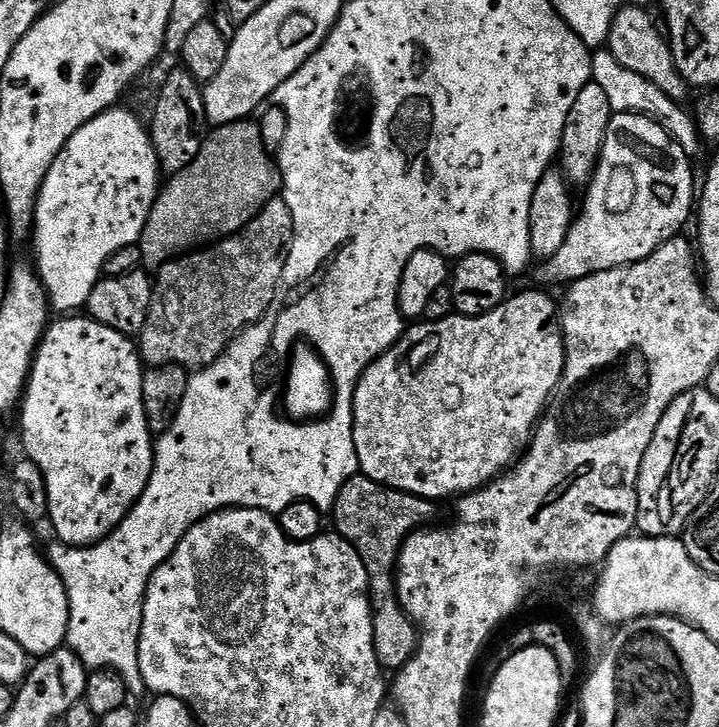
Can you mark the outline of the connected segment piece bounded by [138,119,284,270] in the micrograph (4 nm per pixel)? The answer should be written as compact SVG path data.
M247 119L219 125L213 131L216 133L212 132L205 139L198 156L159 189L148 215L144 234L138 241L138 249L140 248L145 262L153 270L159 270L169 260L242 231L271 200L281 195L284 175L280 172L280 165L274 159L273 153L272 156L268 153L270 144L266 139L266 132L252 123L251 119Z

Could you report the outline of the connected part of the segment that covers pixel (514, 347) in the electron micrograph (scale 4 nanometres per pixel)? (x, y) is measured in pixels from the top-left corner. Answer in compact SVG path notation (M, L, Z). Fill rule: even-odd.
M536 290L540 292L520 292L517 294L509 295L508 299L504 303L500 304L494 310L490 310L486 314L481 316L461 316L456 314L451 314L452 316L444 316L441 320L432 320L429 324L424 324L425 322L417 323L416 329L409 331L406 336L406 340L412 345L409 346L405 352L397 353L396 350L391 350L387 352L384 356L370 365L366 373L363 375L360 383L356 389L355 395L355 431L356 431L356 444L358 448L358 453L360 455L360 469L359 471L363 475L368 476L374 482L386 485L387 488L396 488L399 492L409 492L412 496L421 496L423 500L430 500L433 502L441 502L447 496L453 496L453 498L459 498L470 492L477 492L478 489L484 487L487 484L491 484L493 480L497 479L505 470L511 469L513 465L517 463L518 457L529 447L530 441L532 440L534 433L537 431L538 425L541 423L542 417L545 415L544 407L552 400L552 395L555 394L556 388L561 387L562 381L564 379L564 361L566 359L566 341L564 338L564 329L562 327L561 321L558 319L558 312L556 316L556 304L547 296L547 291ZM440 348L444 348L444 368L440 368ZM444 388L448 388L448 392L456 392L456 388L460 388L460 400L444 400Z

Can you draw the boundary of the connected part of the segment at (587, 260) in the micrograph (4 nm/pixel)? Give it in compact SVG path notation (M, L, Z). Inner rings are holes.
M618 112L613 115L610 126L606 132L606 138L604 139L604 148L600 151L600 161L596 164L596 171L592 175L592 179L588 181L586 185L586 195L590 198L614 198L614 214L610 214L610 208L602 214L604 214L604 220L602 222L592 222L592 216L588 216L585 212L581 211L579 216L582 217L582 222L578 222L574 219L572 222L572 228L569 230L568 237L565 240L565 244L556 254L551 258L545 259L540 265L541 268L536 272L537 285L548 286L544 284L565 284L565 286L571 286L576 283L577 280L592 276L595 272L610 271L612 268L622 267L624 264L638 263L640 260L646 259L648 256L658 251L669 239L675 237L680 227L687 222L688 219L693 219L694 205L698 200L698 176L692 173L693 161L683 152L682 146L678 144L676 140L673 140L670 134L662 128L656 119L651 116L645 116L638 112Z

